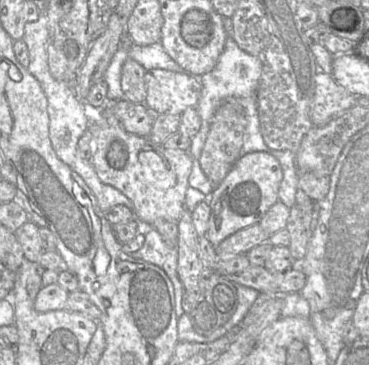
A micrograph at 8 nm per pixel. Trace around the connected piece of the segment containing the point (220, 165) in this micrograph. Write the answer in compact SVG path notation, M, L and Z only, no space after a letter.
M228 97L223 100L211 120L207 139L199 157L200 167L214 187L221 184L236 161L240 158L240 152L244 143L245 128L244 107L240 100L235 97Z

